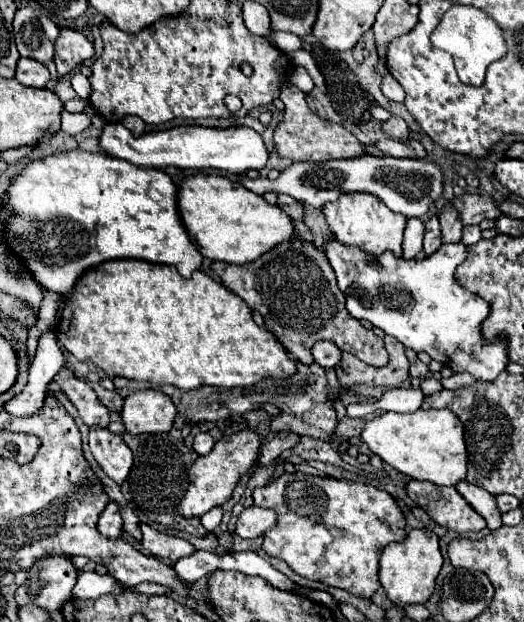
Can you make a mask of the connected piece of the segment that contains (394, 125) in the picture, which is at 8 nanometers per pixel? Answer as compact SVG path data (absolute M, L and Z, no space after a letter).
M391 116L391 118L383 124L383 130L385 130L391 138L395 138L395 140L399 140L399 138L403 138L403 136L409 136L407 124L405 124L405 120L403 120L401 116Z

